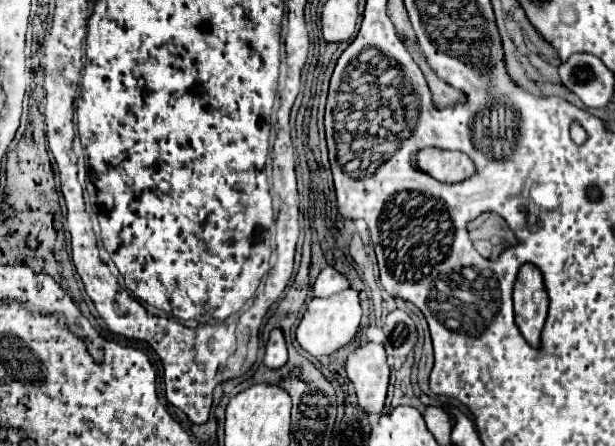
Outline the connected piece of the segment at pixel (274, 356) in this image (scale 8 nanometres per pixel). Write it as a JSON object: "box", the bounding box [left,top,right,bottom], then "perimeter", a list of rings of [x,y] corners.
{"box":[263,329,287,369],"perimeter":[[[273,329],[271,331],[269,343],[265,347],[265,359],[263,359],[263,363],[269,369],[281,369],[287,363],[287,345],[285,345],[281,329]]]}

